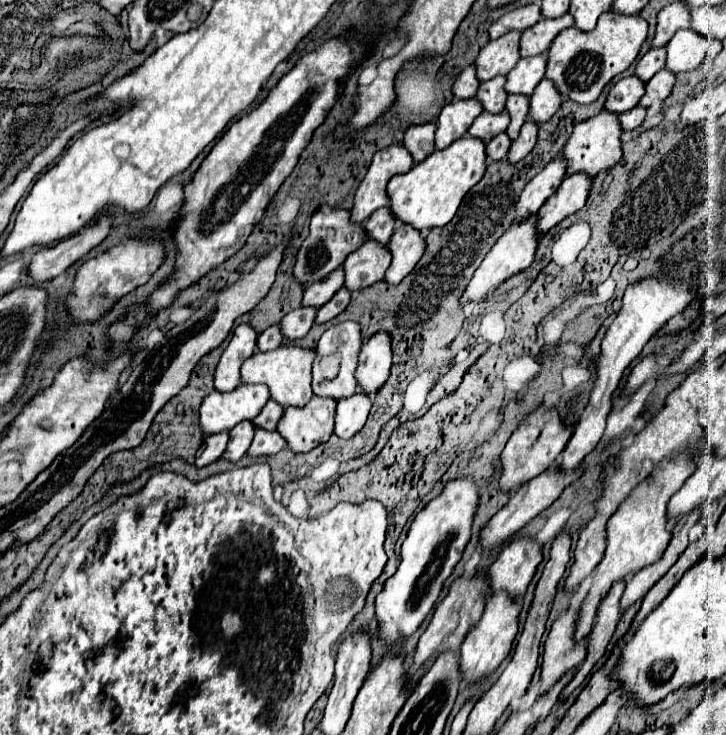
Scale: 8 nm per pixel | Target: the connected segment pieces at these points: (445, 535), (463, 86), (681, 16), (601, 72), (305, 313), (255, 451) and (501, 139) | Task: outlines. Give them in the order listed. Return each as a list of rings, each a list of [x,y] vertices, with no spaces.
[[[459,477],[445,483],[443,491],[415,515],[401,545],[401,563],[397,567],[397,573],[387,579],[375,603],[379,631],[385,641],[399,643],[407,639],[417,631],[421,621],[433,609],[443,581],[451,575],[453,567],[461,559],[465,545],[471,539],[471,523],[477,511],[477,503],[479,489],[475,481]]]
[[[471,65],[465,67],[453,83],[455,99],[471,99],[477,93],[477,87],[479,87],[479,81],[475,81],[475,79],[477,79],[475,67],[471,67]]]
[[[683,1],[671,3],[667,7],[663,7],[657,15],[657,29],[655,29],[655,39],[651,43],[651,49],[655,47],[663,47],[667,45],[667,41],[679,31],[679,29],[687,29],[691,23],[691,11],[687,9],[687,5]]]
[[[603,13],[593,31],[577,31],[569,27],[561,31],[547,51],[545,79],[555,83],[561,97],[575,101],[579,105],[593,103],[603,87],[619,73],[623,73],[637,57],[643,41],[647,37],[647,21],[639,15],[617,15]]]
[[[299,307],[291,313],[287,313],[279,323],[283,337],[289,339],[289,341],[301,339],[311,329],[315,313],[317,313],[317,309],[313,309],[313,307]]]
[[[257,429],[255,437],[247,449],[249,457],[267,457],[267,455],[275,455],[285,447],[285,439],[277,433],[277,431],[263,431]]]
[[[499,133],[497,137],[493,137],[493,139],[487,143],[485,153],[487,153],[487,157],[489,157],[491,161],[501,161],[501,159],[507,155],[509,145],[511,145],[511,141],[509,141],[507,133]]]

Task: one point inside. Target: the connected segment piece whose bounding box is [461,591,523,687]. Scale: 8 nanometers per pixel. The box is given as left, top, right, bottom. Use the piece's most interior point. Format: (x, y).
(490, 640)

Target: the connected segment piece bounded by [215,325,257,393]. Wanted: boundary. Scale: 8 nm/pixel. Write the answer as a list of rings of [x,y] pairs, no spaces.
[[[239,325],[231,337],[229,347],[223,351],[215,369],[215,389],[221,393],[233,391],[239,385],[239,369],[257,349],[257,333],[249,325]]]

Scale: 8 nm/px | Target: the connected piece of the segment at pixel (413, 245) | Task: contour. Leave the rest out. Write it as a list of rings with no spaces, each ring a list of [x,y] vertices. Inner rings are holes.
[[[397,223],[395,233],[387,243],[387,249],[391,251],[391,265],[385,273],[385,281],[389,285],[397,285],[421,259],[425,251],[425,239],[421,237],[421,233],[411,229],[411,225]]]

